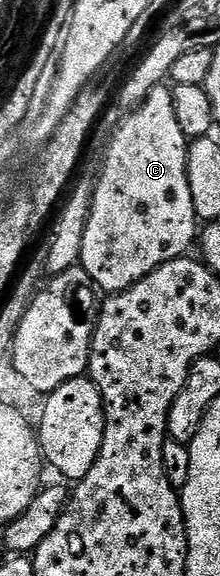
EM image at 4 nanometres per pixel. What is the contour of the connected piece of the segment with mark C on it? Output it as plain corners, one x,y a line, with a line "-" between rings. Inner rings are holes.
166,86
152,89
146,101
139,108
134,109
121,124
113,129
113,132
114,137
111,138
110,145
106,148
106,157
102,160
102,173
96,176
94,201
92,202
92,210
88,218
88,226
84,230
84,242
82,243
82,254
80,257
80,266
92,278
95,289
102,291
103,288
103,293
106,294
128,290
136,282
140,282
140,278
152,274
152,270
156,270
164,262
179,260
182,256
187,255
191,251
189,248
193,244
195,247
196,237
200,232
200,221
192,206
192,190
188,186
188,170
186,169
188,138
184,134
184,130
180,130
180,122
176,122
176,106
172,106
171,89

